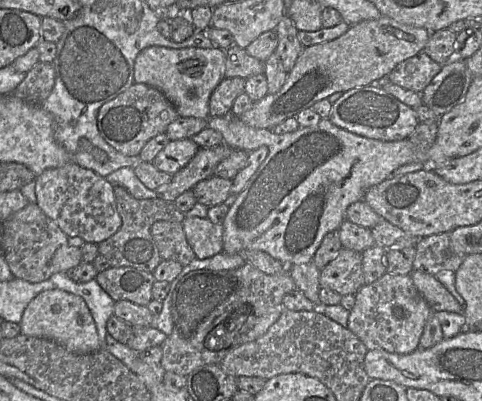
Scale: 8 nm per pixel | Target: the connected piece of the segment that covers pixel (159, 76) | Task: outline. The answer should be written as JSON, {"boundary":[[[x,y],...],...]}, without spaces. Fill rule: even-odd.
{"boundary":[[[151,46],[142,50],[135,59],[134,81],[159,89],[174,105],[180,117],[205,119],[209,116],[209,100],[212,92],[225,78],[225,51],[219,47],[189,47],[173,49],[162,46]]]}

